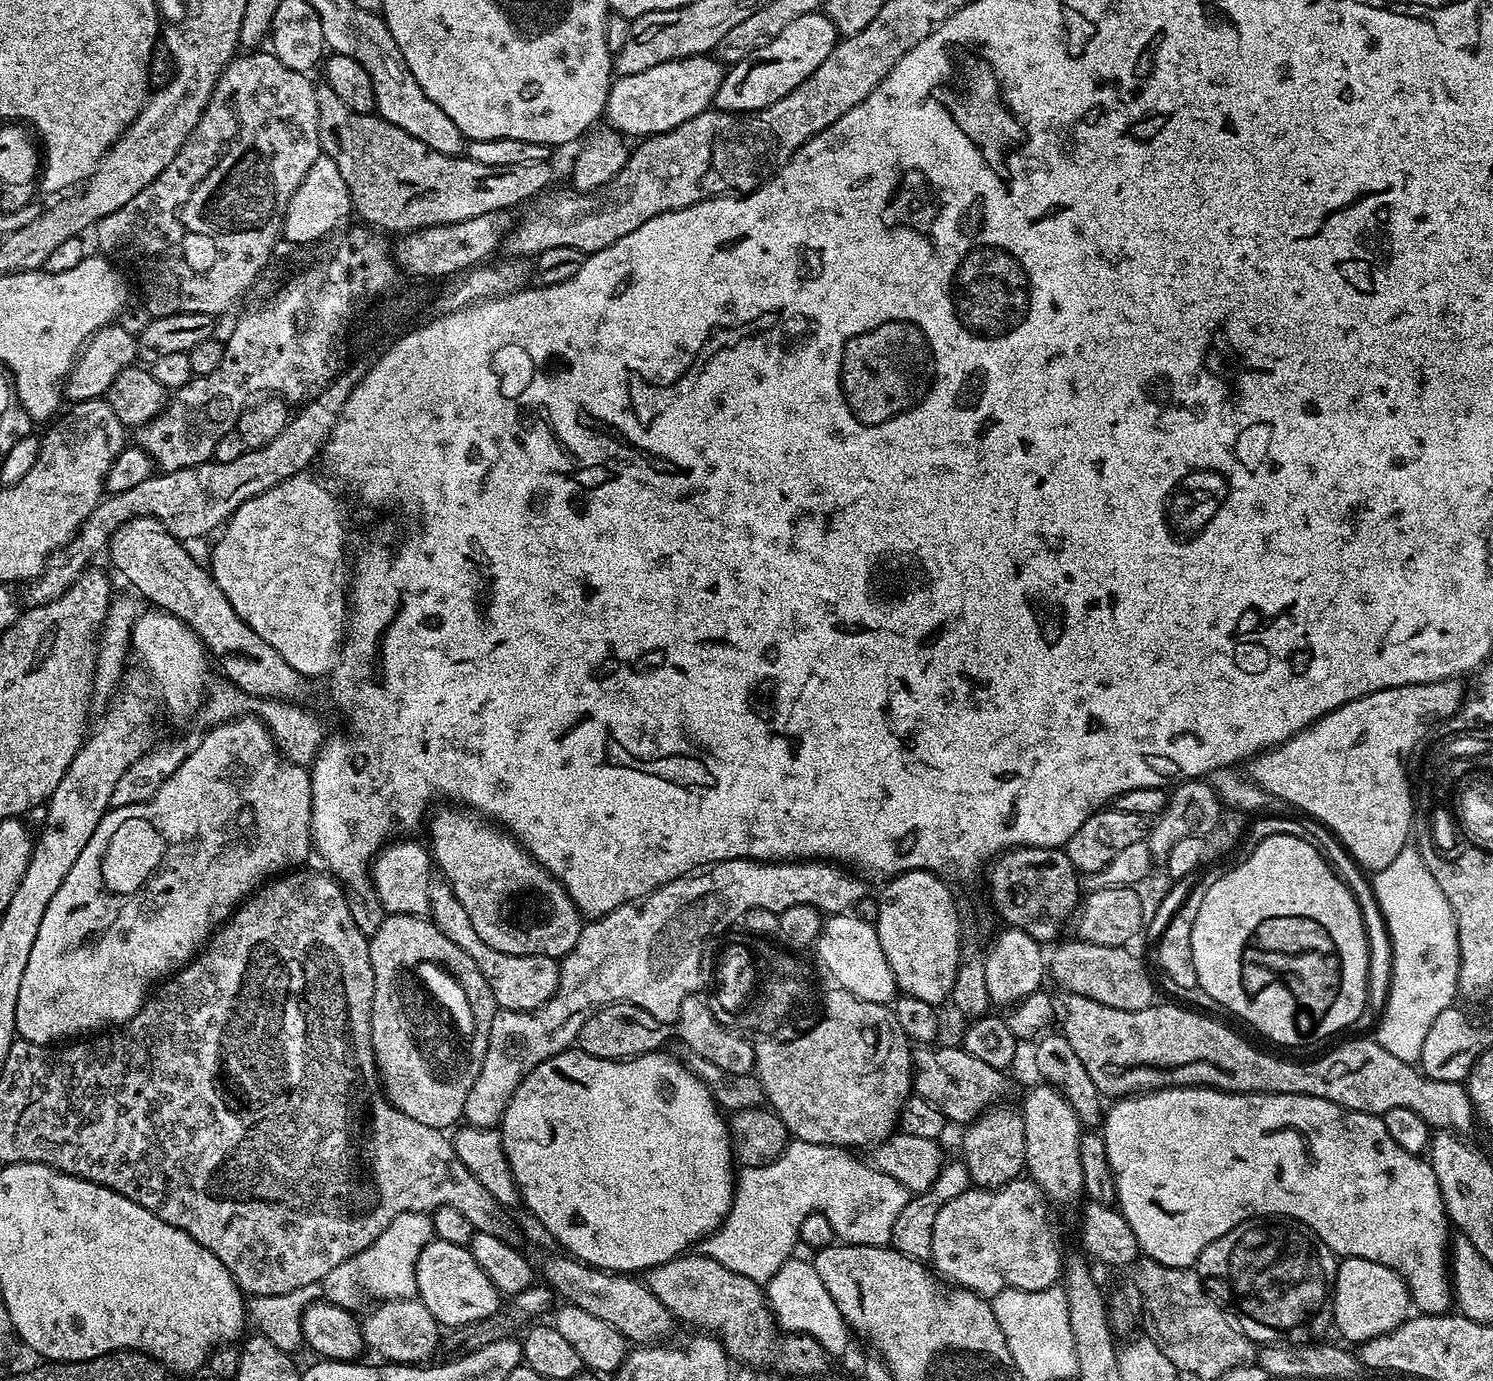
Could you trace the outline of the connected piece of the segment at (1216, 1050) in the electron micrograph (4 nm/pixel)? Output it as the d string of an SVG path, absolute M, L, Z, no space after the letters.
M1065 995L1064 1000L1064 1028L1062 1035L1068 1039L1074 1054L1078 1054L1078 1059L1082 1061L1082 1066L1086 1066L1086 1074L1090 1074L1090 1078L1094 1082L1094 1086L1099 1090L1101 1097L1108 1098L1127 1098L1133 1094L1141 1092L1150 1092L1157 1088L1217 1088L1223 1092L1269 1092L1270 1094L1306 1094L1314 1098L1326 1098L1330 1102L1334 1102L1338 1106L1348 1109L1350 1112L1365 1112L1371 1116L1383 1117L1386 1110L1394 1110L1395 1108L1409 1108L1414 1110L1428 1124L1432 1130L1447 1130L1456 1133L1461 1138L1471 1137L1472 1120L1474 1124L1474 1109L1472 1100L1468 1096L1468 1089L1463 1083L1457 1082L1438 1082L1424 1075L1419 1067L1402 1062L1402 1058L1394 1058L1394 1054L1390 1054L1390 1050L1386 1050L1382 1045L1376 1043L1375 1039L1368 1040L1348 1040L1345 1044L1337 1046L1333 1052L1328 1052L1325 1056L1320 1056L1317 1060L1308 1060L1305 1064L1299 1064L1296 1060L1283 1060L1280 1056L1271 1056L1268 1052L1263 1052L1260 1048L1255 1048L1248 1040L1243 1040L1238 1033L1232 1028L1227 1028L1224 1024L1219 1024L1216 1020L1211 1020L1208 1016L1203 1016L1200 1012L1191 1012L1188 1008L1179 1008L1176 1004L1160 1004L1153 1003L1150 1008L1142 1010L1114 1010L1114 1006L1102 1006L1102 1002L1094 1002L1094 998L1086 998L1085 996Z

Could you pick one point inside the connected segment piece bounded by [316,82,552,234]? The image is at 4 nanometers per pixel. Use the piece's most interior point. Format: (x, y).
(395, 182)

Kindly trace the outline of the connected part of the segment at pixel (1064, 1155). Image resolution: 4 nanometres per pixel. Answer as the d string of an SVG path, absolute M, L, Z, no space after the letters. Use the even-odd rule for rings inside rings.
M1040 1082L1037 1088L1032 1088L1025 1094L1022 1115L1026 1134L1024 1167L1027 1175L1053 1205L1072 1204L1076 1199L1081 1199L1084 1196L1080 1153L1082 1125L1074 1114L1074 1106L1066 1102L1057 1088L1047 1082Z

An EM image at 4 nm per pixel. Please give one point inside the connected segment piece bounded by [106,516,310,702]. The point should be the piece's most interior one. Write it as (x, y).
(156, 563)

